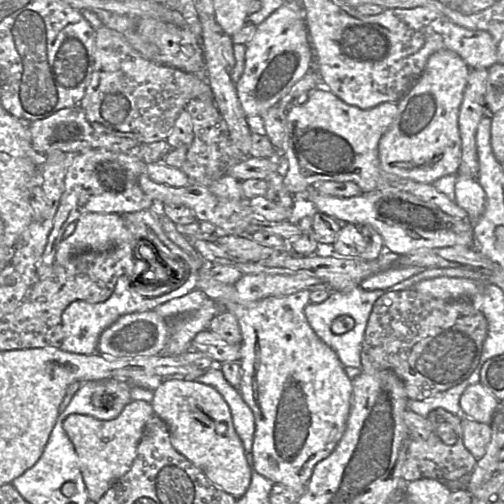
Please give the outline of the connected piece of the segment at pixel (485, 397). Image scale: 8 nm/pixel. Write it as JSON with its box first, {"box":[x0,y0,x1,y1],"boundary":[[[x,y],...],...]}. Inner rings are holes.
{"box":[460,383,499,425],"boundary":[[[479,383],[468,385],[460,398],[462,416],[489,425],[498,404],[499,400]]]}

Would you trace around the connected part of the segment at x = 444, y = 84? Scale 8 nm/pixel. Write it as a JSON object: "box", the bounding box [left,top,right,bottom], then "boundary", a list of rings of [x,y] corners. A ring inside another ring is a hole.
{"box":[378,50,470,185],"boundary":[[[450,50],[437,51],[428,58],[424,71],[417,82],[397,103],[397,115],[379,140],[378,157],[380,167],[384,172],[431,185],[441,177],[457,174],[462,158],[458,116],[469,73],[470,68],[464,60]]]}

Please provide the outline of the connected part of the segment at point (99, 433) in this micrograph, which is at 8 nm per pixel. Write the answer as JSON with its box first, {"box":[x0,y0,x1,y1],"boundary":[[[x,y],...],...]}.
{"box":[63,401,154,501],"boundary":[[[130,401],[113,420],[99,420],[89,415],[71,414],[63,421],[63,428],[79,460],[79,467],[90,501],[99,500],[131,468],[137,446],[149,418],[154,414],[151,403]]]}

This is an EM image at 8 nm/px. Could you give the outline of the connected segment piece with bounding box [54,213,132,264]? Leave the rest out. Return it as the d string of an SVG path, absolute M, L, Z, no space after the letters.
M87 213L81 216L71 235L58 245L54 264L86 251L106 251L132 240L123 216L118 214Z

